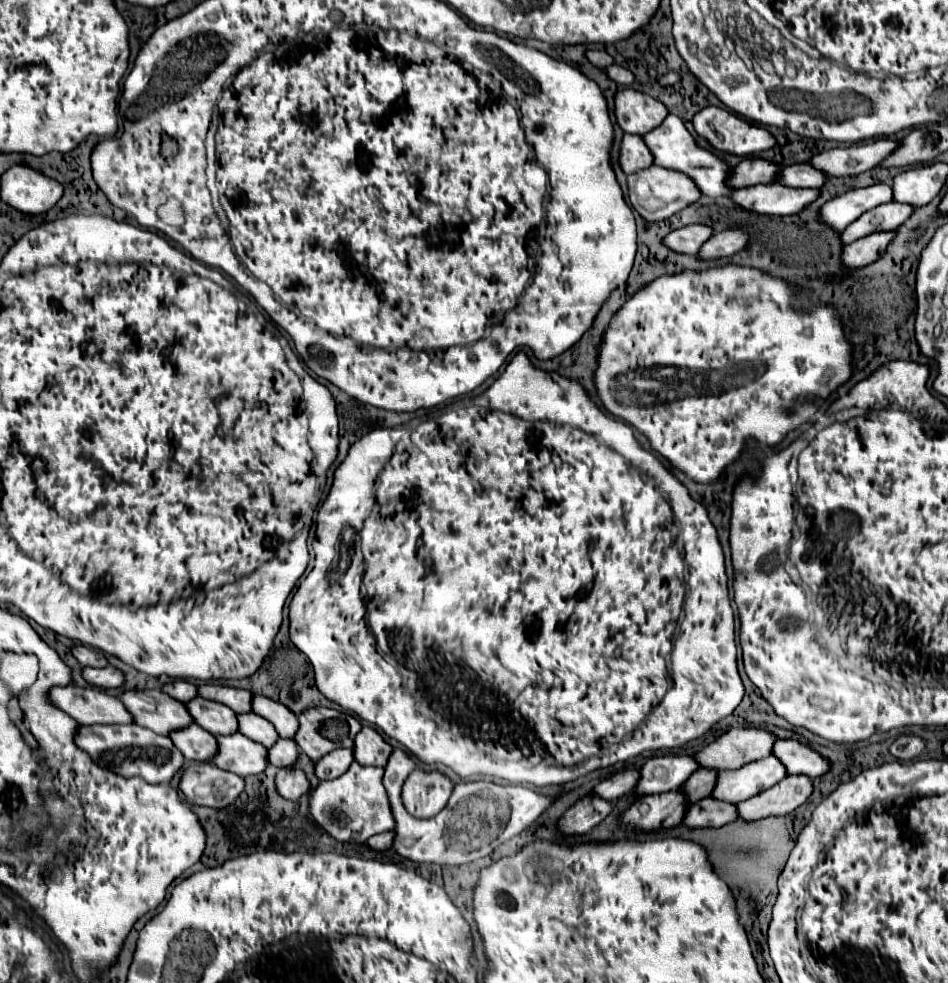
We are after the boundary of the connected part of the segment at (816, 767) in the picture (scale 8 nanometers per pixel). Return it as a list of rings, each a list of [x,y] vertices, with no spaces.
[[[776,740],[772,746],[772,756],[784,762],[788,776],[804,774],[808,778],[816,778],[830,768],[828,760],[824,760],[820,754],[796,740]]]

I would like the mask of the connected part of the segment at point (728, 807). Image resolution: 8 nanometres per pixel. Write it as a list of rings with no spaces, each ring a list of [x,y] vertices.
[[[708,796],[688,808],[682,824],[686,828],[720,828],[728,822],[734,822],[736,818],[738,814],[734,804],[726,804]]]

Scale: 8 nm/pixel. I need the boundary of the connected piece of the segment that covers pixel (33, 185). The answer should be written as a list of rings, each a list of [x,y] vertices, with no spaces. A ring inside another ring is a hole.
[[[12,166],[2,178],[2,198],[20,212],[40,214],[62,198],[62,184],[28,166]]]

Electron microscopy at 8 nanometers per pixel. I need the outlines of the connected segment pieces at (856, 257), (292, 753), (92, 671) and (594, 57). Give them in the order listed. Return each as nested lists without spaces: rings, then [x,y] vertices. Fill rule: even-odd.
[[[874,232],[844,246],[844,266],[848,266],[848,270],[856,270],[856,266],[868,266],[876,262],[876,258],[880,258],[890,244],[892,236],[892,232]]]
[[[278,740],[276,746],[268,748],[268,764],[276,768],[292,766],[298,758],[298,746],[294,740]]]
[[[112,666],[104,668],[82,668],[82,678],[98,688],[118,688],[124,684],[124,676],[120,670]]]
[[[586,50],[586,58],[594,64],[594,66],[598,66],[598,68],[606,68],[606,66],[610,66],[614,60],[612,60],[612,56],[608,56],[606,52],[602,52],[602,50]]]

